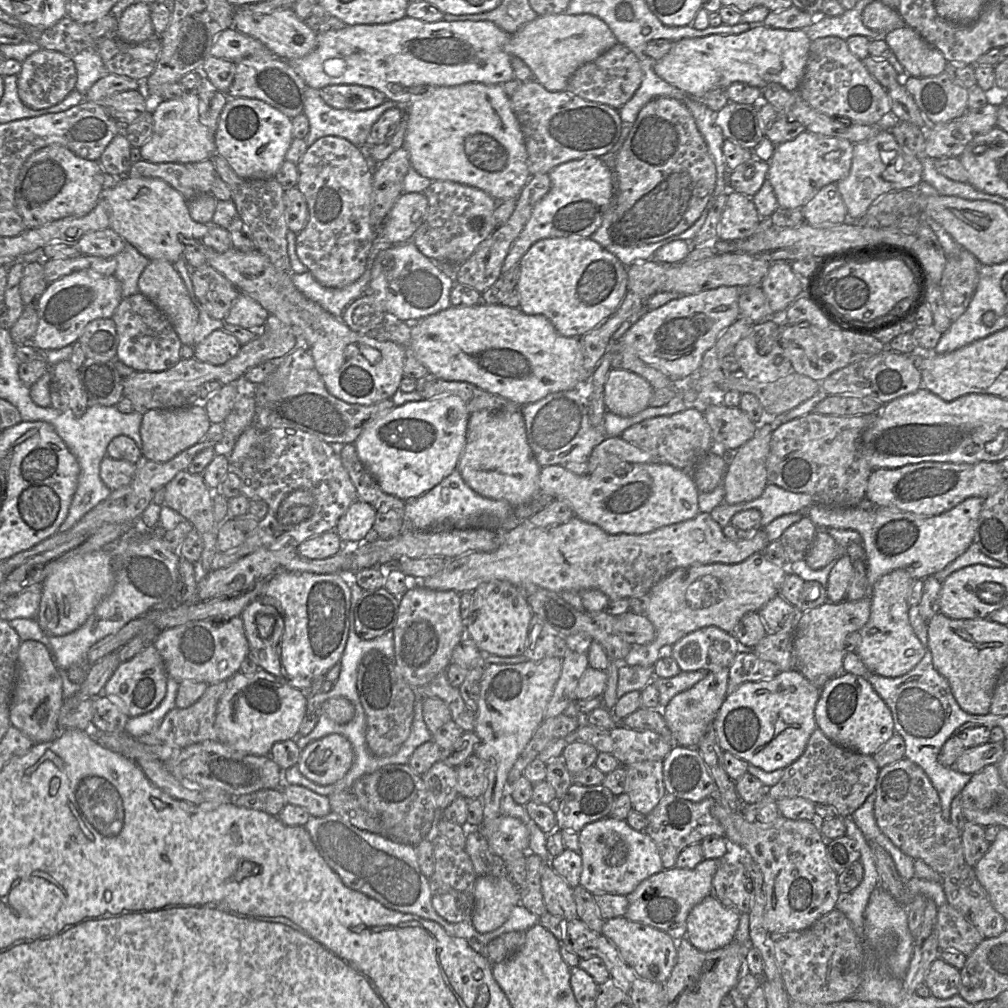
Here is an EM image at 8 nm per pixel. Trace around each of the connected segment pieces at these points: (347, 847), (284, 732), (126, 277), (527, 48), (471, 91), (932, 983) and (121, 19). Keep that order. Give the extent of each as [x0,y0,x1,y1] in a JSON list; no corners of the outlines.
[[304,811,539,955],[214,669,308,756],[113,242,150,297],[505,13,617,91],[398,83,531,201],[925,957,960,999],[116,2,155,44]]

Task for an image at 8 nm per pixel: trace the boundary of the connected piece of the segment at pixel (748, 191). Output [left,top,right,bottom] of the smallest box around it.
[729,157,769,197]

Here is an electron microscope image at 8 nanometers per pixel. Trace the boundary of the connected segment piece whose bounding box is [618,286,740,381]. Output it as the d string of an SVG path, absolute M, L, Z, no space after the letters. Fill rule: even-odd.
M720 286L673 299L655 310L646 312L618 342L672 380L688 380L698 372L705 353L740 316L739 289L740 287L736 286Z

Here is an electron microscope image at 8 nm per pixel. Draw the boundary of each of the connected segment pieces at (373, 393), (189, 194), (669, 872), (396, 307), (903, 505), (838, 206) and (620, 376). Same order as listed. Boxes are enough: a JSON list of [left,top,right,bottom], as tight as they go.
[[206,247,409,405],[126,160,219,201],[624,859,722,940],[365,243,455,326],[866,462,1007,516],[801,183,848,224],[604,368,653,417]]

